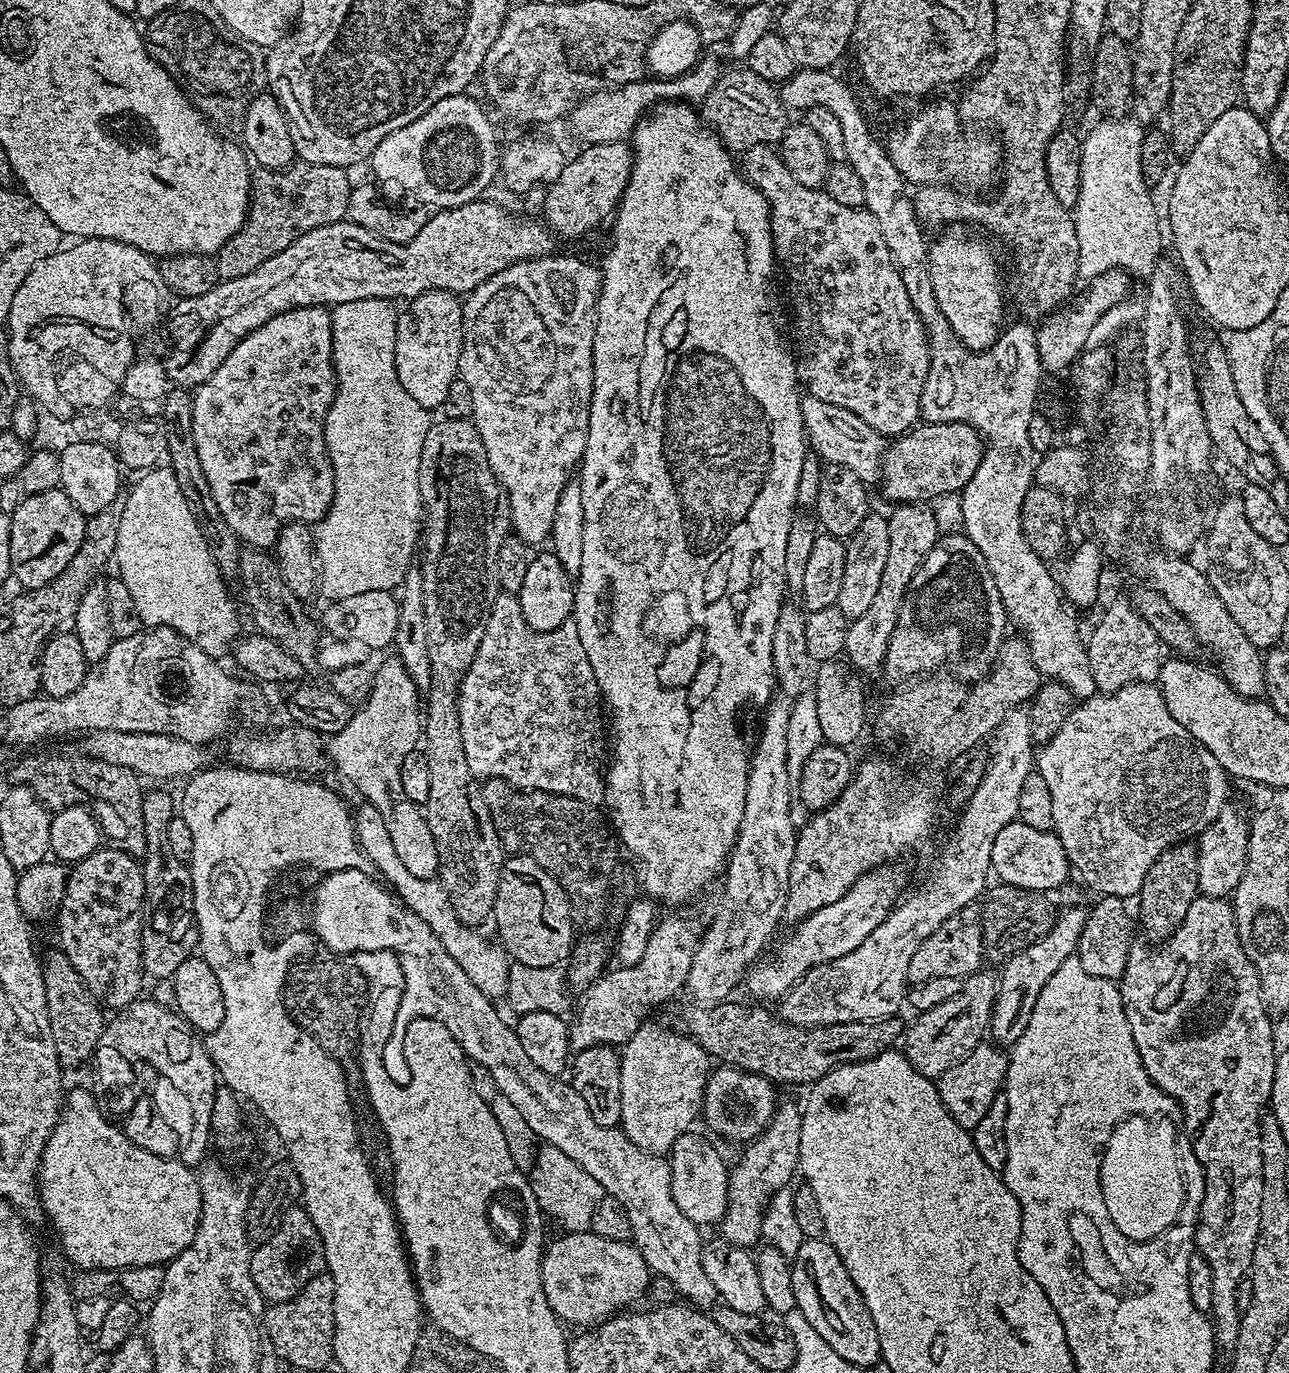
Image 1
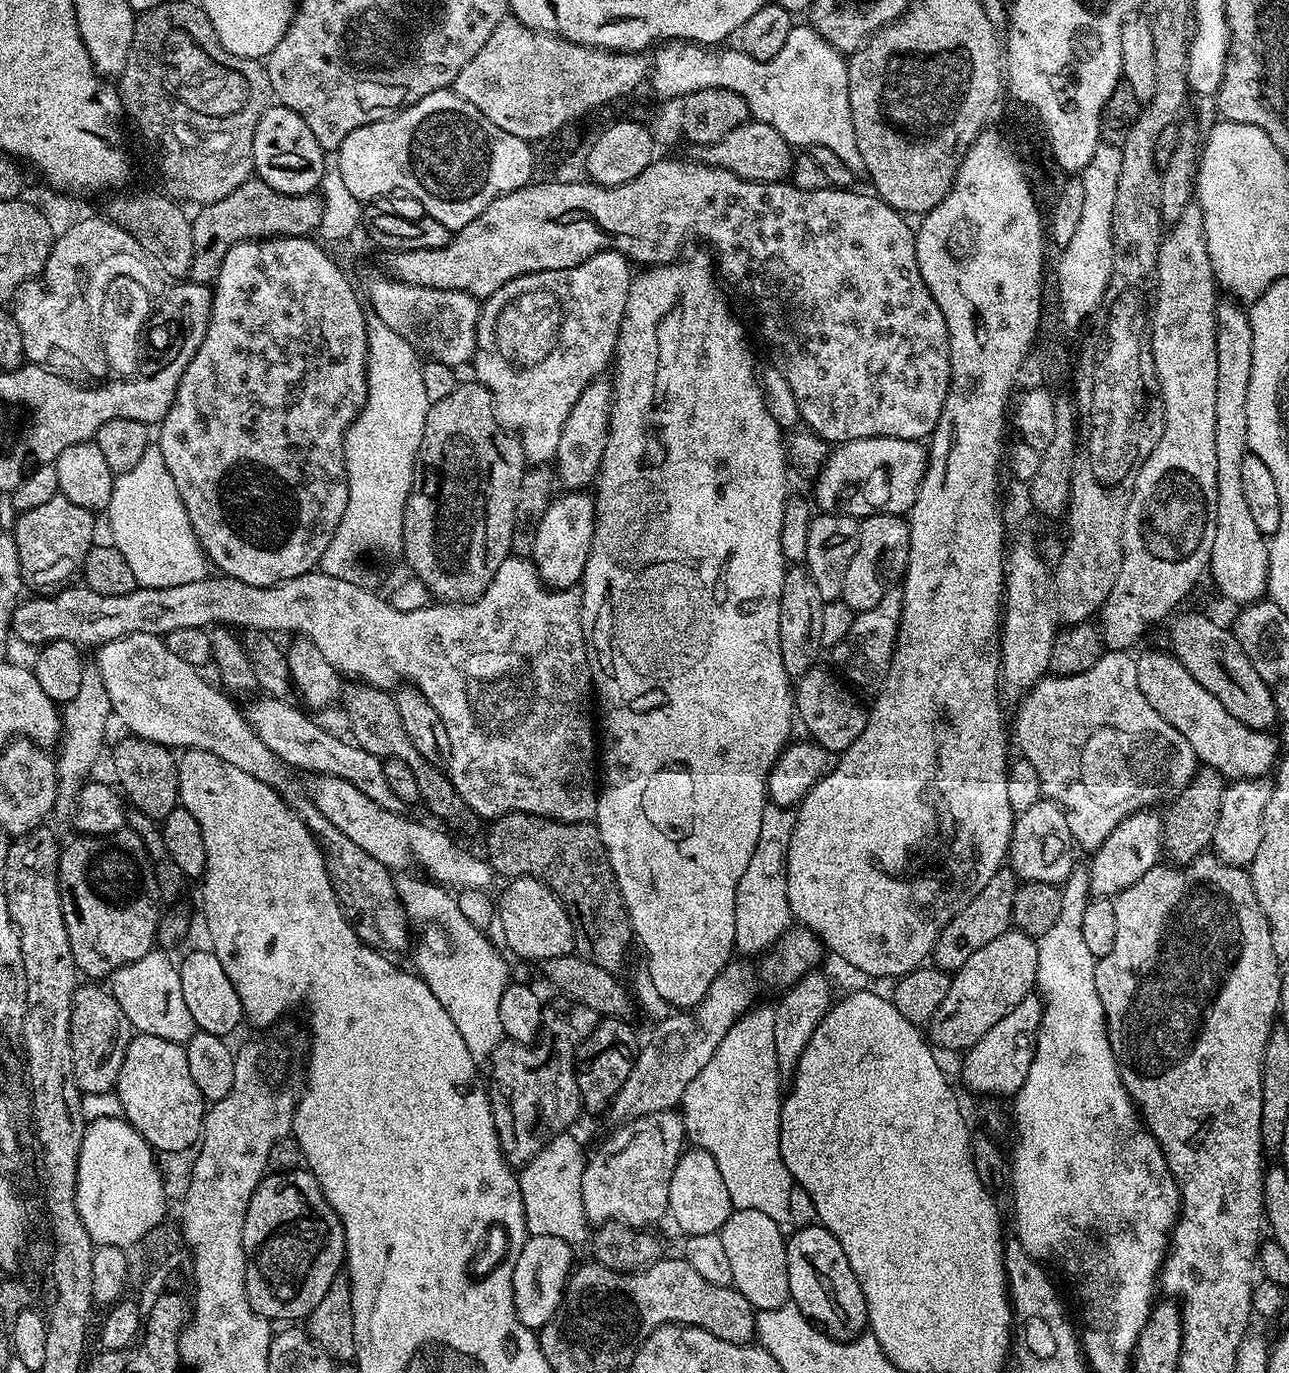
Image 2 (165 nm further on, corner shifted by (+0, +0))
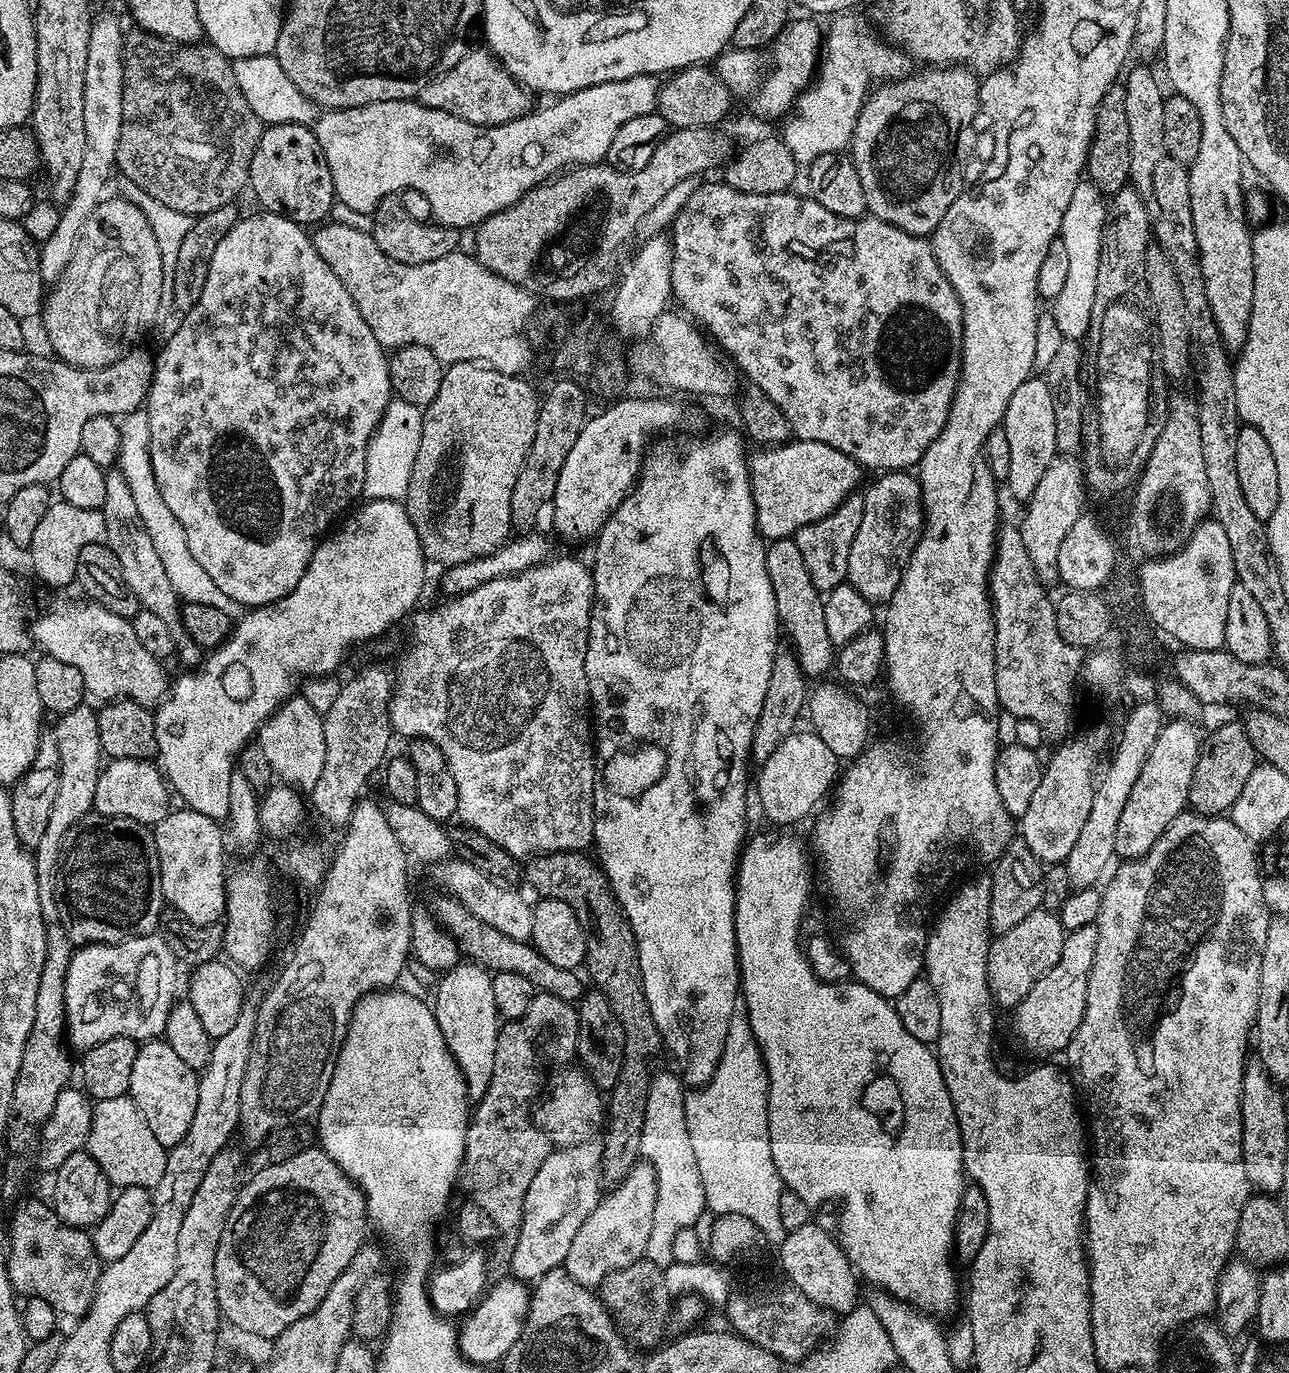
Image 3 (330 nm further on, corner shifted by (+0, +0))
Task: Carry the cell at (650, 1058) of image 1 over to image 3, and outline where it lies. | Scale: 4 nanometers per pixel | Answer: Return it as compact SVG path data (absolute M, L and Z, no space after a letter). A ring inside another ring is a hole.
M637 1162L620 1179L619 1184L609 1187L601 1195L598 1206L594 1206L590 1218L586 1218L578 1234L574 1234L574 1242L570 1242L570 1254L566 1254L562 1265L570 1278L596 1290L614 1270L630 1266L635 1260L645 1259L657 1195L658 1178L647 1162Z

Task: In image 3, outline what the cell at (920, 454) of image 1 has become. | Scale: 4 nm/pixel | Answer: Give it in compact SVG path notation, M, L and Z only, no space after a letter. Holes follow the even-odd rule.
M793 438L787 444L764 448L751 457L748 473L752 479L752 497L756 507L756 529L765 541L795 537L799 528L826 518L860 484L862 468L854 458L814 442Z

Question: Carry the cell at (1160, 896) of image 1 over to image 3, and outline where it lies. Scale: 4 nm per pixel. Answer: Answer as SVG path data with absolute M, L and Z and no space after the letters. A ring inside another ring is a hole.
M1243 723L1224 724L1213 730L1203 741L1198 766L1194 766L1194 778L1190 778L1190 794L1188 802L1191 811L1201 812L1204 816L1222 816L1231 813L1234 802L1238 802L1238 794L1242 794L1242 786L1246 786L1250 774L1256 769L1258 757L1255 743L1244 733Z

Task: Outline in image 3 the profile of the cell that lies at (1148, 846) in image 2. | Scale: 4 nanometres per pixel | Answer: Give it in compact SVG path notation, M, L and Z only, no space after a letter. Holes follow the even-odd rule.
M1172 718L1158 734L1158 742L1154 742L1146 766L1142 766L1142 774L1138 774L1138 782L1134 782L1130 798L1126 798L1122 818L1118 818L1118 831L1114 837L1117 857L1144 856L1154 842L1158 842L1166 826L1189 807L1190 778L1194 778L1194 766L1198 766L1202 747L1202 736L1196 733L1192 724L1195 723L1188 718Z

